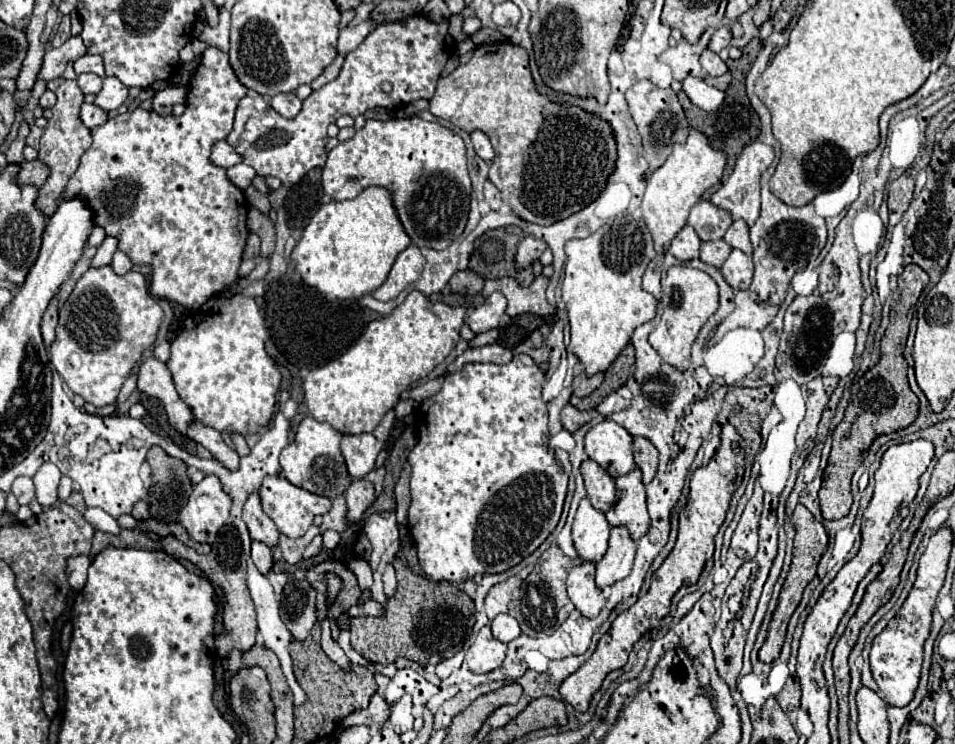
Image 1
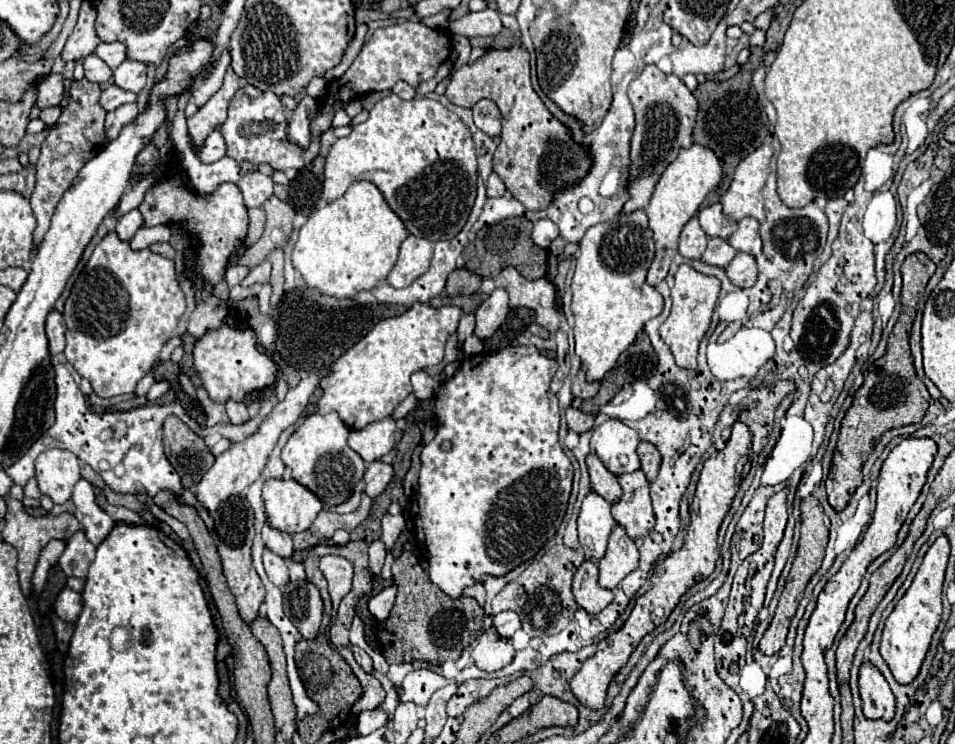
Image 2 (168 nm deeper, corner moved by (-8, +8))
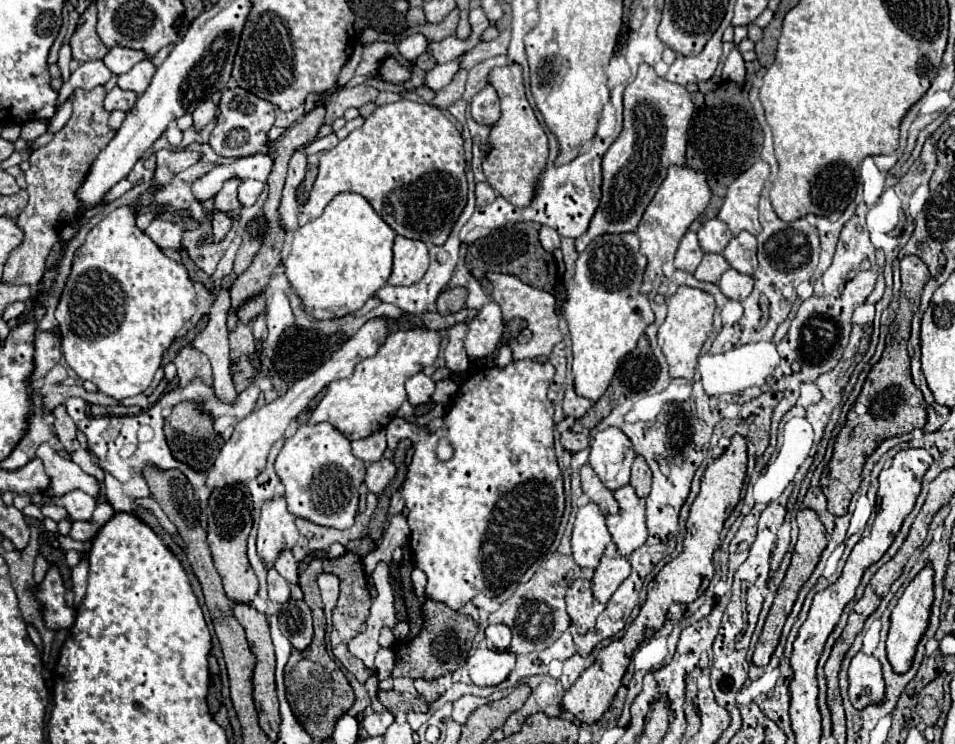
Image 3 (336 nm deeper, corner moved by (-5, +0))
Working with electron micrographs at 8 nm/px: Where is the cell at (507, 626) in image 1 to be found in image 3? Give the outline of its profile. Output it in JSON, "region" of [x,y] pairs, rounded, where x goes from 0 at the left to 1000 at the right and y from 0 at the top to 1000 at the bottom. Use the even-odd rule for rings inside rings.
{"region":[[[511,840],[509,843],[509,867],[519,875],[530,875],[534,870],[536,848],[530,840]]]}

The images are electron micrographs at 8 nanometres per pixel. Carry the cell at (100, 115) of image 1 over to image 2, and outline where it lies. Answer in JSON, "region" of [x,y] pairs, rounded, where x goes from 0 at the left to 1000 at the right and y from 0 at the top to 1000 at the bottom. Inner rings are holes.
{"region":[[[114,114],[114,117],[106,125],[106,133],[104,133],[104,138],[106,138],[106,144],[108,144],[110,149],[120,149],[125,141],[129,141],[129,138],[141,138],[141,136],[143,136],[143,128],[141,128],[141,125],[129,122],[129,120],[123,117],[123,114]]]}

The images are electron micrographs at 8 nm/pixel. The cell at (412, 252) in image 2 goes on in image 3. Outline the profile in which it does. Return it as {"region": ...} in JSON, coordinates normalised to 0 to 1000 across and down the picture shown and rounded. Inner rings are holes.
{"region":[[[417,319],[413,324],[413,362],[408,383],[429,386],[438,380],[448,362],[448,332],[442,324]]]}

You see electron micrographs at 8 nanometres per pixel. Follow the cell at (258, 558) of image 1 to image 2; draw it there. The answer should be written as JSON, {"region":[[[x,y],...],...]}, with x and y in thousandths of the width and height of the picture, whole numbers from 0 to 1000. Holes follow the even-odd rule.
{"region":[[[277,738],[277,743],[275,743],[275,759],[277,759],[277,767],[280,767],[280,773],[282,773],[282,778],[284,778],[286,786],[296,789],[296,786],[303,784],[303,767],[301,767],[301,759],[298,759],[296,749],[292,749],[286,741]]]}

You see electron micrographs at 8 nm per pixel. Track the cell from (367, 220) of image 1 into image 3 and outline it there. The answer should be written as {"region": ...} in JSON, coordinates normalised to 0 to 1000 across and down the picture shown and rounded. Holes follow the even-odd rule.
{"region":[[[356,259],[352,262],[339,286],[312,305],[308,310],[308,324],[304,332],[304,343],[297,348],[299,370],[316,402],[316,410],[323,423],[331,429],[350,429],[360,426],[379,415],[379,410],[406,380],[410,364],[410,329],[415,321],[415,310],[400,297],[400,292],[390,281],[383,265],[375,259]]]}

